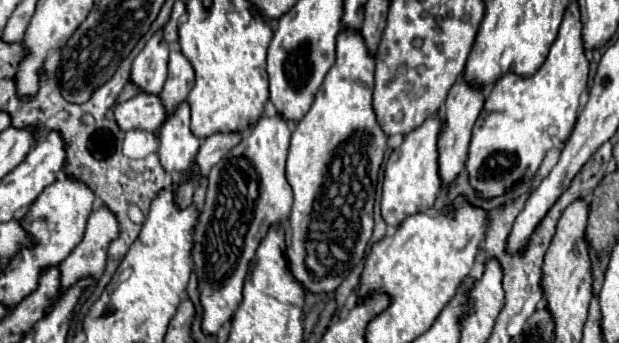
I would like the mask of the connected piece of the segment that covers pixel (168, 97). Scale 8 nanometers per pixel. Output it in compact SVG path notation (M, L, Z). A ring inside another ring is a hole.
M171 50L169 78L163 86L163 92L159 94L159 98L163 100L163 106L167 108L167 116L175 112L175 104L181 104L183 100L187 100L193 88L193 82L195 82L195 72L193 72L191 62L179 50Z

